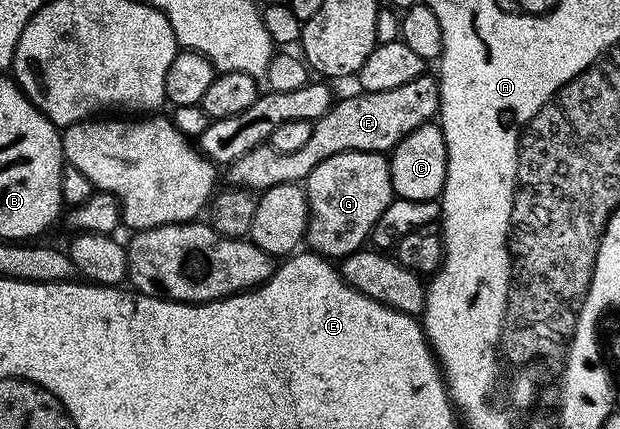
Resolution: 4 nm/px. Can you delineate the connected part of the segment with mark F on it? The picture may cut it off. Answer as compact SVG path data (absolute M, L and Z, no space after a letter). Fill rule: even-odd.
M424 74L413 78L413 82L405 82L405 86L397 86L393 90L377 90L376 92L356 91L356 96L336 99L319 120L313 123L313 134L309 134L305 146L292 152L282 152L270 142L249 150L249 154L241 154L237 162L226 165L226 183L236 188L250 188L262 194L268 188L282 184L299 184L313 174L316 166L321 166L325 158L333 158L333 154L346 152L381 152L390 153L413 130L432 123L439 115L441 90L439 81L434 75Z

